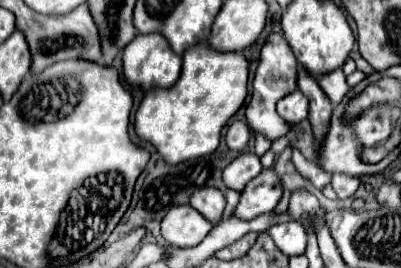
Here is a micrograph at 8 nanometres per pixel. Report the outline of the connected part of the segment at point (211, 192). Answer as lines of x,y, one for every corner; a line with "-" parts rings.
204,187
192,195
190,205
196,211
200,211
212,225
216,225
222,219
222,213
226,207
226,197
216,187

